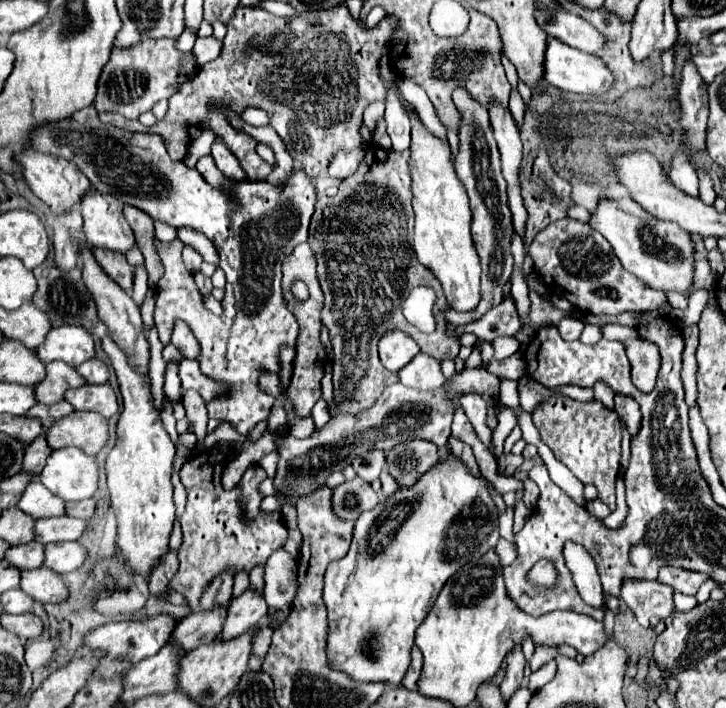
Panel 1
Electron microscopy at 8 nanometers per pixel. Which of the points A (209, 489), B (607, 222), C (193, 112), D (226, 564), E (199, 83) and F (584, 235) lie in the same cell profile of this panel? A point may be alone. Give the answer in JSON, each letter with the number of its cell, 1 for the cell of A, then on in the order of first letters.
{"A":1,"B":2,"C":3,"D":1,"E":3,"F":4}

